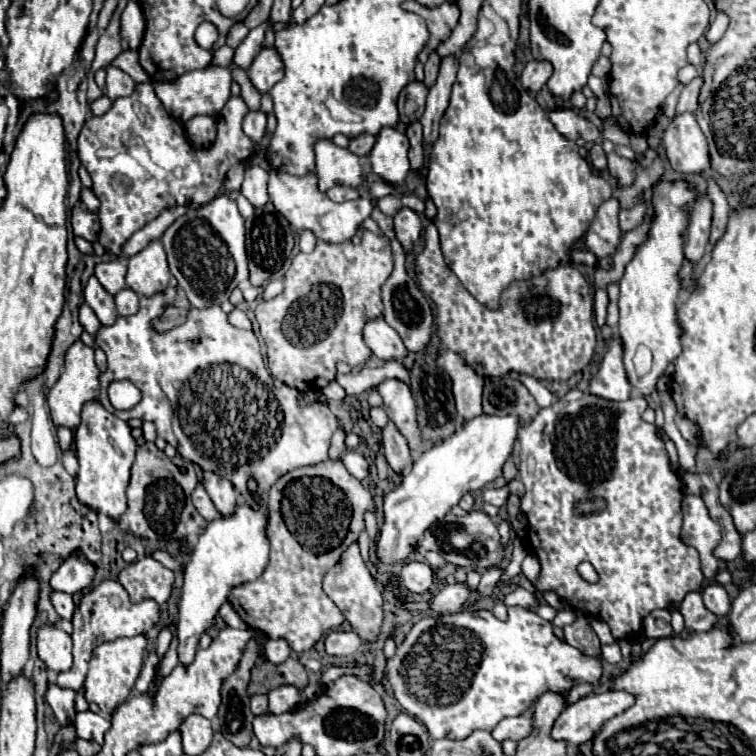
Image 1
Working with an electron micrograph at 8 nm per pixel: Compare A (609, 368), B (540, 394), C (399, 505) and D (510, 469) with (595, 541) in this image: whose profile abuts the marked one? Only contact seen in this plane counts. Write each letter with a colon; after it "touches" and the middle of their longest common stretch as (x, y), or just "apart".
A: touches (607, 399)
B: touches (548, 406)
C: touches (517, 434)
D: touches (517, 469)

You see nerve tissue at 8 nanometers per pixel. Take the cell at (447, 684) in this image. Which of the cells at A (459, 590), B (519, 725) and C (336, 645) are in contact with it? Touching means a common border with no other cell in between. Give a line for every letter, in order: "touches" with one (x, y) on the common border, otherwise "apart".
A: touches (448, 613)
B: touches (507, 717)
C: apart

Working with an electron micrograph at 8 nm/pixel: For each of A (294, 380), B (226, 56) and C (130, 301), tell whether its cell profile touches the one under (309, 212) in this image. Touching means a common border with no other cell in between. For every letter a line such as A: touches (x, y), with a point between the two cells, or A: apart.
A: touches (333, 243)
B: apart
C: apart

